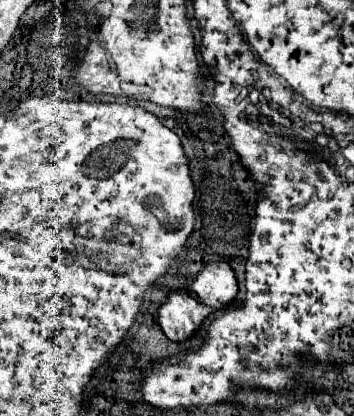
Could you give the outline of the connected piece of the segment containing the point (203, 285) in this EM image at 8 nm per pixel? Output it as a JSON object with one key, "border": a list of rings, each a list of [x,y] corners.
{"border":[[[209,262],[205,270],[201,270],[195,276],[189,292],[197,294],[199,302],[209,306],[211,310],[223,310],[235,300],[239,286],[235,272],[231,270],[229,264]]]}

